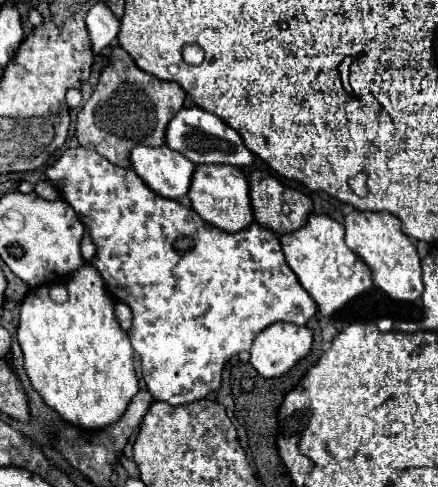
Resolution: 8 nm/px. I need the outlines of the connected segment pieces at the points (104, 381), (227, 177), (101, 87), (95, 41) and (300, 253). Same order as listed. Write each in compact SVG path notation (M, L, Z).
M84 264L80 270L76 270L70 280L68 280L68 300L64 304L58 304L50 298L48 294L48 286L38 286L34 290L28 292L28 296L24 298L22 302L22 314L20 314L20 324L18 324L18 342L20 342L20 348L22 348L22 354L24 354L24 370L34 386L34 390L42 396L44 404L50 406L54 412L58 412L58 416L76 426L76 428L82 428L82 430L102 430L104 426L110 426L112 422L118 422L118 418L124 416L124 410L128 408L128 402L138 394L138 378L136 378L136 372L134 372L134 350L130 346L130 338L128 334L118 326L116 318L114 318L114 304L112 304L112 298L108 296L108 292L104 290L104 282L100 278L100 274L96 272L94 266L90 264Z
M220 164L196 166L188 198L192 202L192 208L200 214L200 218L204 218L208 224L218 226L224 232L238 232L254 220L248 196L248 178L240 172L240 168Z
M120 46L110 48L110 60L108 66L102 68L100 74L100 82L94 88L94 94L90 96L90 100L82 106L82 110L78 112L78 120L76 120L76 138L80 142L80 146L98 152L100 156L104 156L108 162L130 168L130 150L138 144L142 146L162 146L164 144L164 132L166 126L170 122L170 118L182 108L186 98L186 92L176 84L176 82L166 82L166 80L158 80L146 72L142 72L134 60L130 58L130 54L126 50L122 50Z
M96 2L86 16L86 26L92 38L92 48L96 54L100 54L104 48L114 44L112 40L118 36L120 20L108 10L106 2Z
M310 214L306 224L290 234L280 236L282 252L288 266L298 276L306 292L316 300L322 316L332 316L352 298L372 288L368 266L344 244L344 226L326 214Z

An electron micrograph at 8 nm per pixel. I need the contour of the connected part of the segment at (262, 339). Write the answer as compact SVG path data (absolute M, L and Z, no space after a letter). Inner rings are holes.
M276 322L254 340L250 364L264 378L278 378L308 356L310 350L312 332L306 326Z

